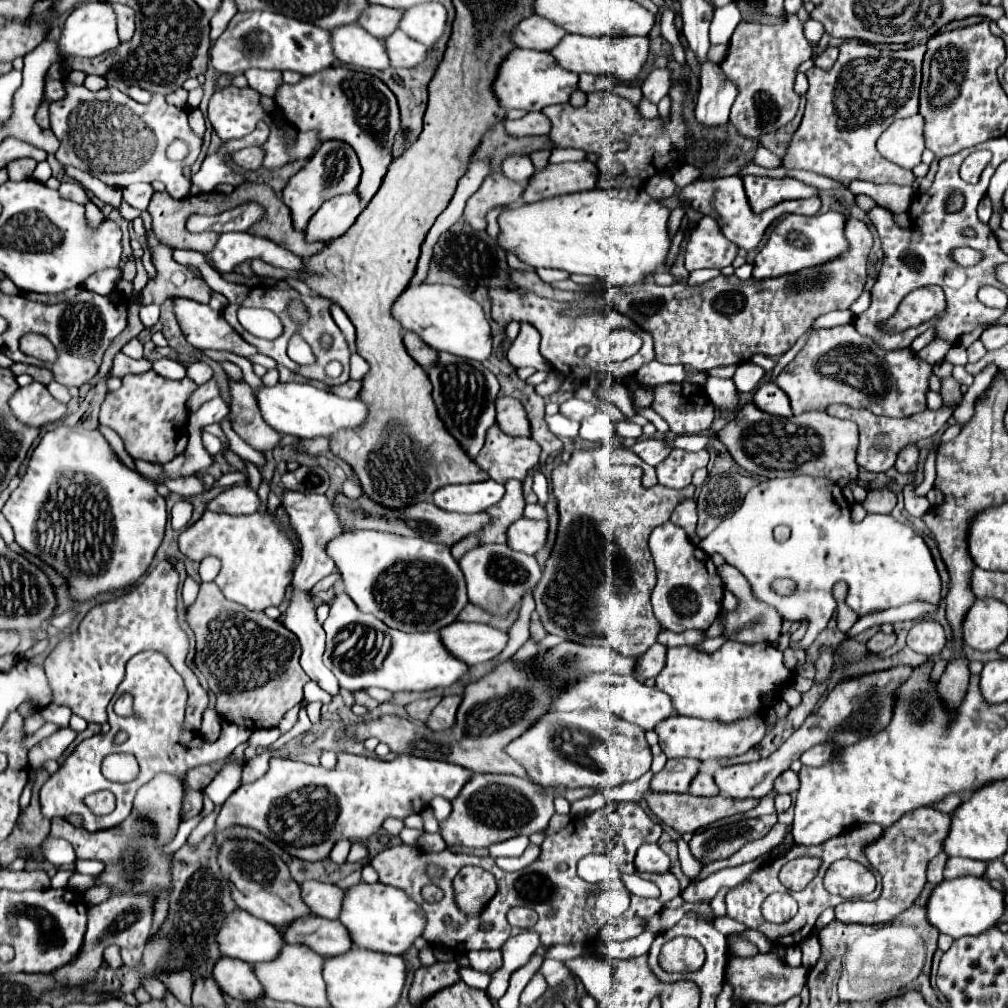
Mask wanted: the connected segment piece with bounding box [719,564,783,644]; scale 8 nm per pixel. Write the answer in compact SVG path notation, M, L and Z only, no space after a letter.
M723 564L719 568L719 576L723 578L725 588L737 598L737 608L725 616L725 636L729 640L737 640L737 642L771 642L771 644L777 644L777 640L781 636L781 628L783 628L781 614L773 606L769 606L767 602L759 600L753 594L751 584L745 580L745 576L737 568Z

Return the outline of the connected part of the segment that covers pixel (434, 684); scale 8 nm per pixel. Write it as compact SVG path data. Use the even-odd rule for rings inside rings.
M345 592L337 596L337 600L331 606L329 618L323 624L325 632L327 632L327 648L323 654L323 664L335 674L337 682L341 688L345 690L363 690L369 686L377 686L377 688L385 688L391 692L425 692L425 690L437 690L437 688L449 688L451 684L455 684L457 680L461 680L469 666L465 662L461 662L459 658L455 658L453 654L449 654L449 650L445 648L439 632L401 632L401 630L391 630L389 626L385 626L381 620L377 620L373 614L365 614L357 608L357 604L347 596ZM385 634L391 638L391 648L385 654L381 654L383 648L383 638Z

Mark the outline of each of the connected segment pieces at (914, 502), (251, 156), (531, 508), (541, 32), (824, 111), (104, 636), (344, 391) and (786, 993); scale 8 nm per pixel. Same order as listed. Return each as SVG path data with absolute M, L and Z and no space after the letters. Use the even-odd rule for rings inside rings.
M907 486L903 490L903 496L905 496L905 510L909 512L909 516L923 518L931 510L931 504L925 496L915 496L913 494L913 486Z
M253 146L253 148L245 148L233 154L233 162L245 170L259 170L263 166L263 148Z
M527 504L523 518L533 518L533 520L547 520L547 512L543 506L539 504Z
M541 16L525 18L515 28L515 44L519 48L553 50L563 40L563 36L567 36L567 30Z
M851 40L851 42L843 42L839 50L841 54L831 70L823 72L823 70L817 70L817 66L813 66L807 72L809 90L807 90L805 114L783 156L783 166L797 168L797 170L809 170L809 172L839 180L843 184L851 184L853 180L865 180L873 184L911 186L915 180L913 172L885 160L877 152L875 142L883 134L883 130L887 130L889 124L895 122L895 118L907 118L919 112L921 60L925 54L925 46L919 44L907 50L879 50L875 46Z
M163 560L141 578L141 584L137 582L121 596L93 606L81 620L77 632L63 638L45 660L45 676L53 694L51 704L71 708L87 722L107 722L105 708L123 680L127 660L141 650L155 650L161 652L183 678L189 694L185 722L189 730L199 732L203 712L209 706L209 694L185 662L189 638L177 620L177 584L177 570L169 560Z
M347 380L341 386L333 386L331 392L343 398L359 398L359 390L361 390L361 380Z
M775 950L767 954L757 954L753 958L729 958L727 962L727 982L735 988L735 1002L767 1002L767 1004L781 1004L797 994L807 984L807 968L805 966L789 966L779 960Z

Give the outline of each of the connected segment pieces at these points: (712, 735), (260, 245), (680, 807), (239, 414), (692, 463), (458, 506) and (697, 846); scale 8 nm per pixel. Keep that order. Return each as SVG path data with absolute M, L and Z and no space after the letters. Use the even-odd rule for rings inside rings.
M671 716L667 722L659 722L659 728L655 728L659 734L659 746L665 752L667 758L697 758L697 760L719 760L719 758L731 758L745 754L753 746L757 746L765 736L765 722L707 722L699 718L689 716Z
M221 234L213 250L203 254L205 262L217 272L229 273L234 266L261 258L265 262L281 262L281 268L297 270L301 266L301 258L293 252L281 248L275 242L269 242L269 238L259 238L253 234Z
M647 790L643 798L649 804L651 812L661 822L665 822L673 830L677 830L679 834L695 832L695 830L699 830L699 828L703 828L707 824L713 824L713 822L717 822L721 818L727 818L727 816L733 816L733 814L743 814L747 810L753 810L759 804L757 798L747 798L747 800L735 800L735 798L725 798L725 796L699 798L699 796L693 796L693 794L665 794L665 792L651 792L651 790Z
M223 362L221 366L229 374L229 378L235 380L231 382L231 414L229 414L233 430L255 450L259 452L273 450L279 444L281 434L271 430L271 426L263 422L255 394L251 392L247 382L239 382L243 380L241 368L229 362Z
M673 448L671 454L657 466L659 484L669 488L685 488L691 484L691 476L697 468L707 466L709 450L703 448L699 452L687 452L681 448Z
M483 480L479 484L459 484L445 486L433 494L433 502L447 510L459 514L475 514L483 512L489 506L497 504L505 494L505 486L495 480Z
M763 816L763 818L753 818L753 820L743 818L737 824L723 822L719 824L719 828L699 830L693 834L689 842L691 854L703 862L729 858L749 840L765 836L775 822L777 822L777 816Z

